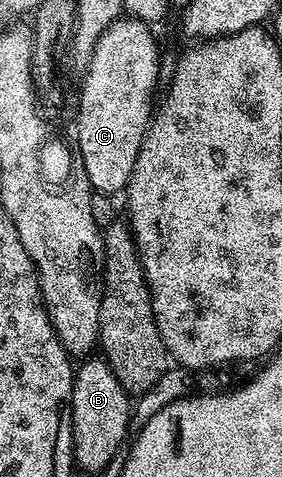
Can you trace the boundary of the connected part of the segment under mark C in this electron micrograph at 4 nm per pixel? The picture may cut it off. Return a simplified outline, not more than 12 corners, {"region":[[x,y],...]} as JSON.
{"region":[[114,20],[79,96],[79,152],[122,193],[153,115],[161,56],[148,25]]}

